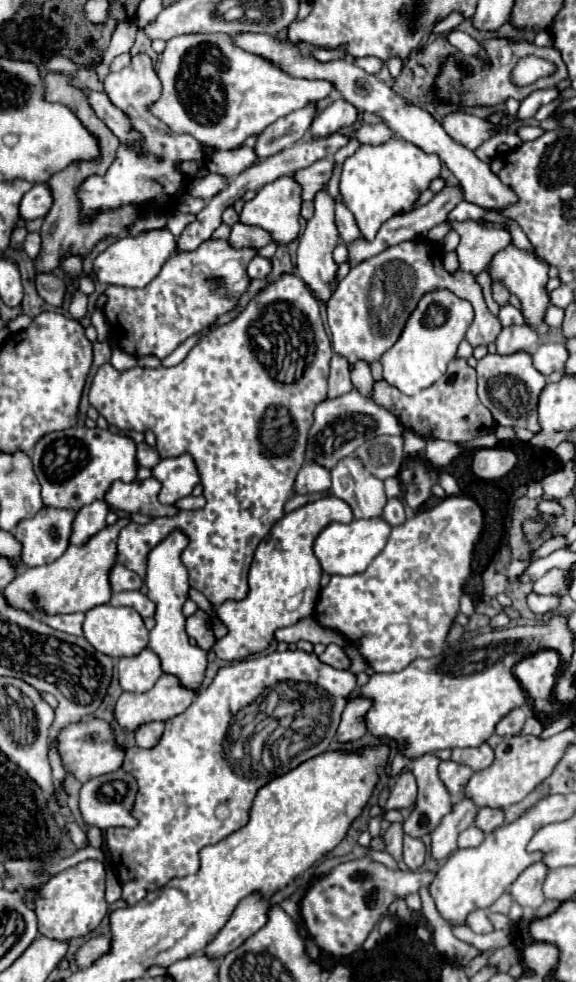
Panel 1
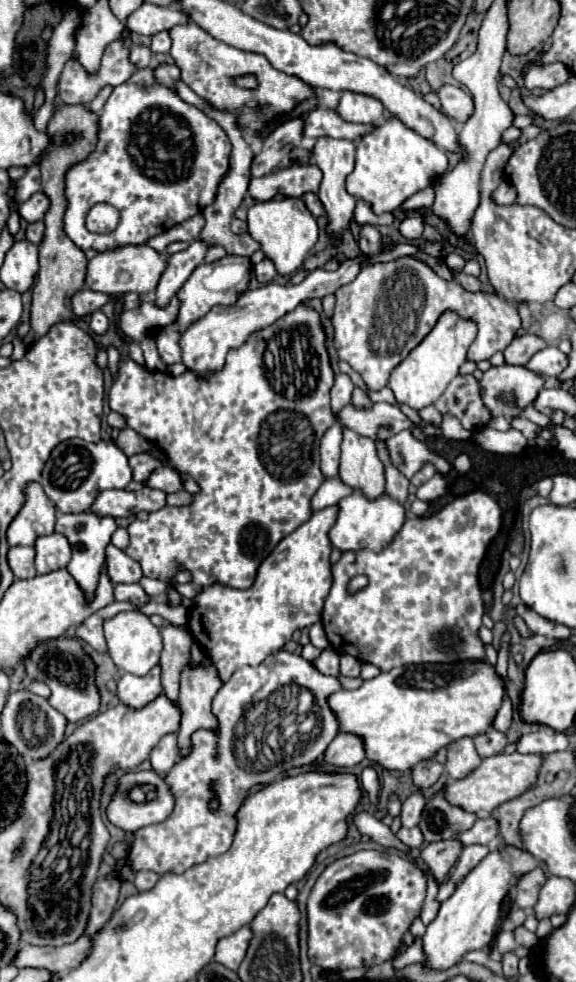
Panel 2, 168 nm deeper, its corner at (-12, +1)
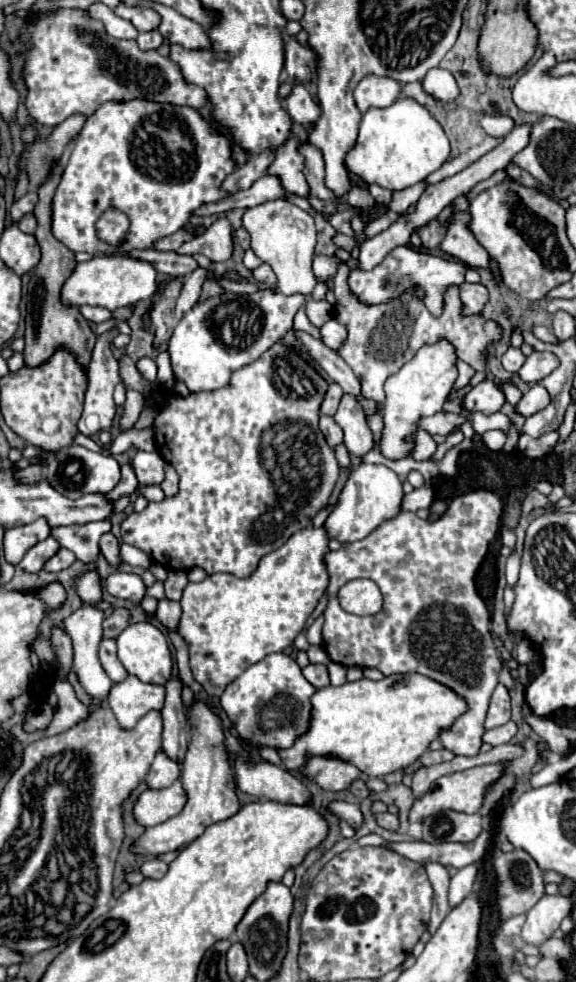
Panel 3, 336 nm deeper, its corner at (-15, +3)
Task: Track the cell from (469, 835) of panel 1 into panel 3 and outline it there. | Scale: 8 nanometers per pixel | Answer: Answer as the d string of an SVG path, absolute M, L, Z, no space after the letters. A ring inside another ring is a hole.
M475 862L471 866L465 866L463 870L459 870L451 878L451 886L449 886L449 906L457 906L473 890L473 884L477 880L479 868L481 868L481 862Z

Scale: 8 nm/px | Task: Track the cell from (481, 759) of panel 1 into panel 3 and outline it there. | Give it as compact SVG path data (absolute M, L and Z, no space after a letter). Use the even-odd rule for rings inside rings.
M509 720L507 724L503 726L497 726L497 728L491 728L483 734L483 742L491 744L491 746L501 746L501 744L507 744L511 742L511 738L517 734L517 726L513 720Z

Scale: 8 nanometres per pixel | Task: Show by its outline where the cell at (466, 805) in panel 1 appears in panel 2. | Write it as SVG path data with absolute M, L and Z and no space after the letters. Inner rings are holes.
M442 840L442 842L432 842L430 846L424 846L420 850L420 858L430 868L436 884L442 884L448 876L448 870L458 860L460 852L462 848L460 844L456 844L456 840Z

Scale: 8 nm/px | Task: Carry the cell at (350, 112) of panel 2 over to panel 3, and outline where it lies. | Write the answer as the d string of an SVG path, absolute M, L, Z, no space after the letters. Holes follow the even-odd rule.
M367 76L355 88L355 104L363 112L367 108L387 108L399 96L401 84L391 78Z

